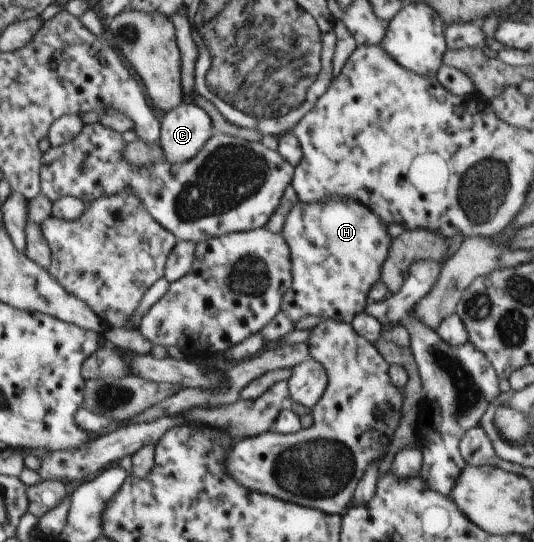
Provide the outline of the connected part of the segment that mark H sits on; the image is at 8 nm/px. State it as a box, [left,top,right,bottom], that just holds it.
[281,197,393,324]

